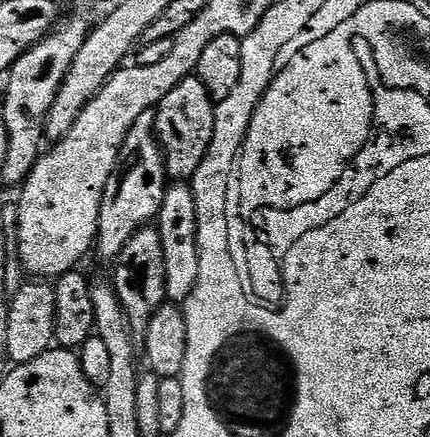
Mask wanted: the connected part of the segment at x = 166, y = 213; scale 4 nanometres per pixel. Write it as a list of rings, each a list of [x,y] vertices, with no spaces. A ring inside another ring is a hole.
[[[167,185],[164,204],[160,204],[160,212],[156,219],[156,229],[160,236],[160,244],[164,247],[166,297],[171,303],[184,304],[192,296],[200,276],[198,213],[194,203],[194,192],[189,185]]]

